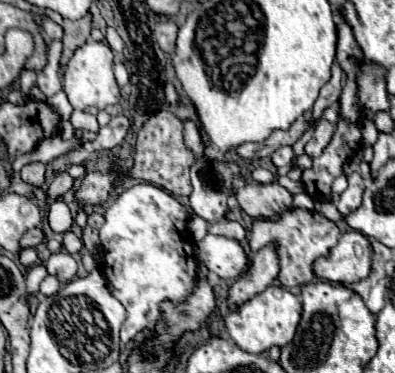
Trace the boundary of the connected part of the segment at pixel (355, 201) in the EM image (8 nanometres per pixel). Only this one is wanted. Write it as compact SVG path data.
M352 173L348 175L348 189L340 195L340 201L336 203L336 207L340 209L342 215L348 215L362 205L362 195L364 195L364 181L360 173Z

